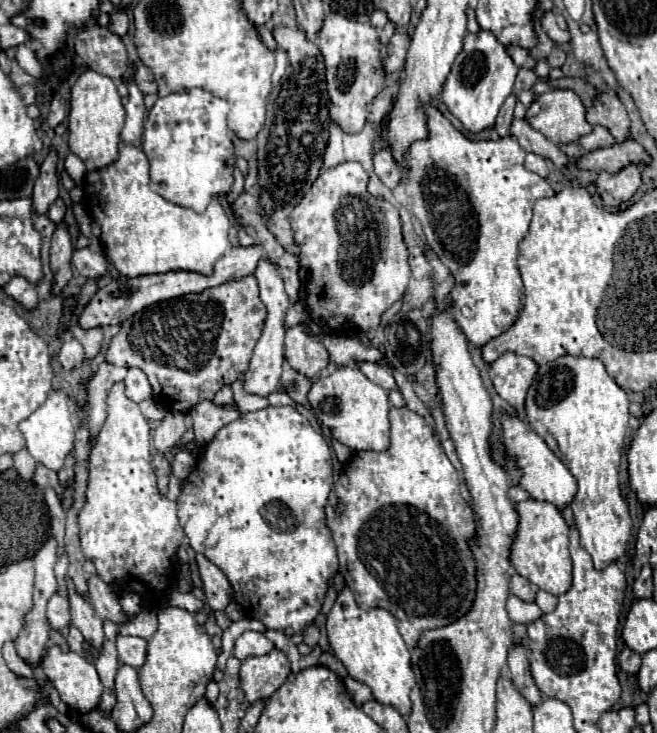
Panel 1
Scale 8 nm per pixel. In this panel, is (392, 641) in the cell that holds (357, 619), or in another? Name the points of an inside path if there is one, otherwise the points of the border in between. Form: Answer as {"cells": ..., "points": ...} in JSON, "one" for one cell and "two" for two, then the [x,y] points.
{"cells":"one","points":[[364,623],[377,627],[382,642]]}

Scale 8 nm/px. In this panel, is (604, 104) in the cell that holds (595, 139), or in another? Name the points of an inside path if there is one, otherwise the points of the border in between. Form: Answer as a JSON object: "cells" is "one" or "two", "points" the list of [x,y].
{"cells":"two","points":[[593,127],[598,125],[607,128],[610,131],[610,134],[612,134],[612,136],[614,136],[614,138],[616,139],[616,143]]}

